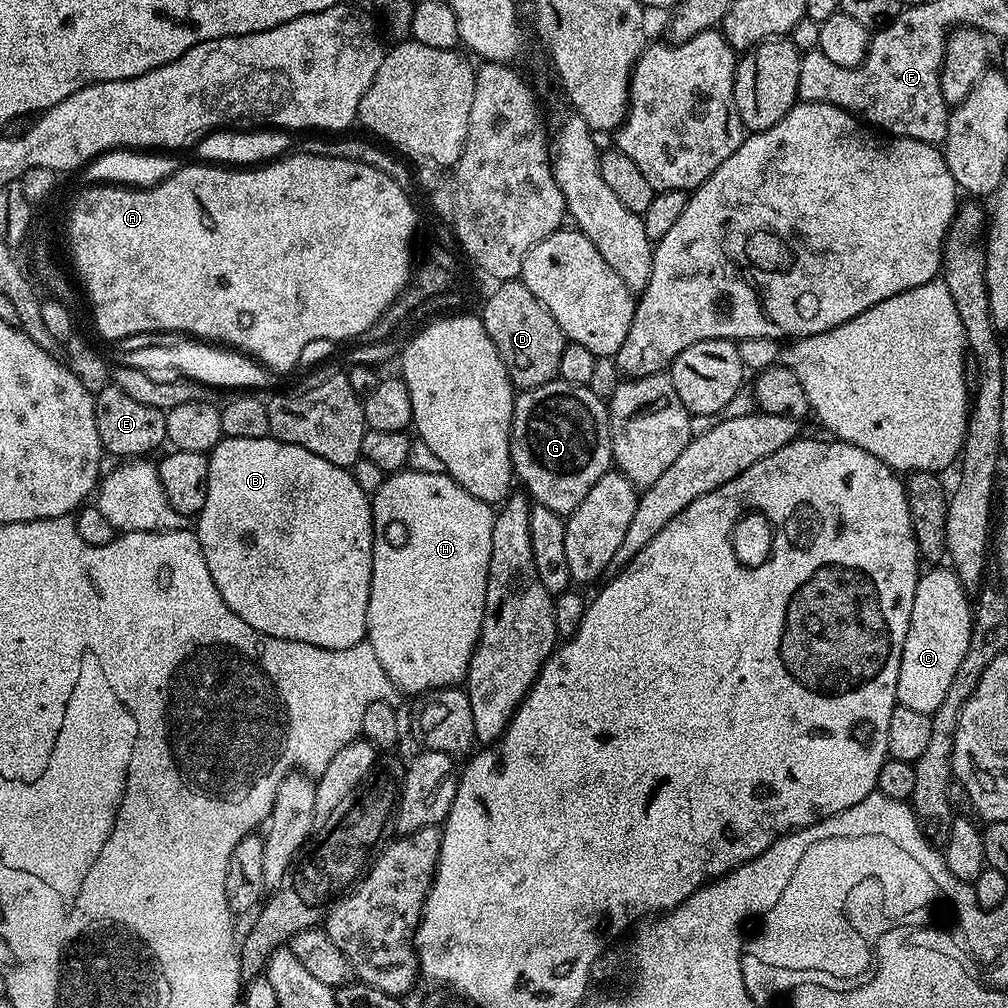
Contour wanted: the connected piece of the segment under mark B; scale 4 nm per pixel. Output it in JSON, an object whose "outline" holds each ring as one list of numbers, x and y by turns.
{"outline":[[270,434,262,438,224,436,207,453,207,457,206,506,202,506,200,515,195,517,194,531,202,546,202,558,206,558,210,578,214,578,218,594,222,594,222,602,226,602,226,606,230,606,230,610,234,610,234,614,238,614,242,622,247,622,254,626,254,630,270,634,274,638,306,642,310,646,326,650,346,650,361,643,368,630,366,606,370,602,372,577,372,502,369,493,364,492,358,482,354,482,351,471,334,466,334,462,326,462,326,458,318,458,318,454,310,454,310,450,302,450,302,446,276,440]]}

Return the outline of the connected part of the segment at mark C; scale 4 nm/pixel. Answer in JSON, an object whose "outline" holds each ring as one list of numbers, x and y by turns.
{"outline":[[932,566,921,575,914,590,914,610,910,610,910,626,902,646,898,674,896,675,896,702,910,706,910,710,931,713,938,710,958,665,966,658,972,633,974,604,956,573,948,566]]}

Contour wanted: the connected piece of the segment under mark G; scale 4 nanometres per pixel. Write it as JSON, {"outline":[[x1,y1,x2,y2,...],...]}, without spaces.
{"outline":[[562,379,551,380,537,388,523,389,516,396,514,402,514,410,512,411,512,433,510,434,510,458,512,459,512,470,517,481,520,480,523,491,535,503,546,506,550,510,554,510,559,516,567,517,569,512,573,512,578,506,578,502,582,502,582,498,586,498,586,494,590,494,590,486,594,486,594,482,598,482,598,478,602,478,602,474,606,474,613,467,612,462,612,431,608,428,608,406,596,392,591,392,591,387,582,384,571,384]]}

